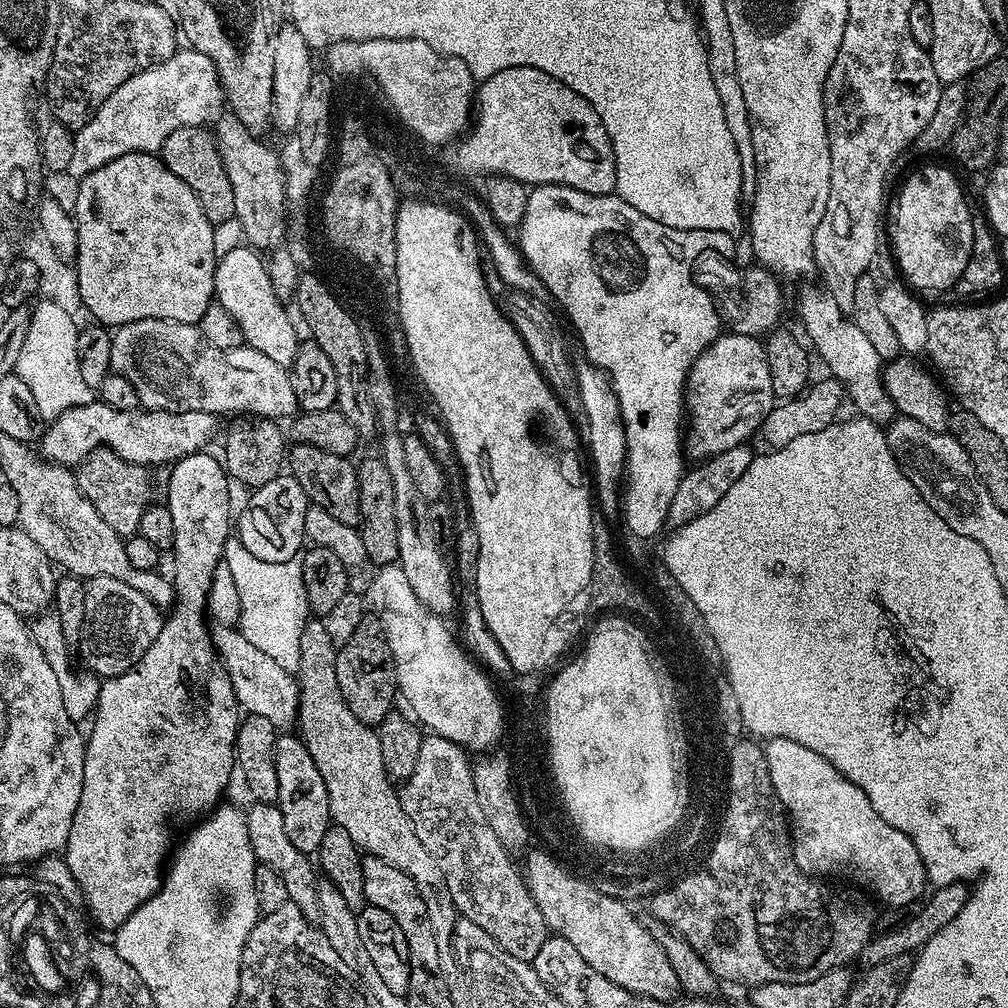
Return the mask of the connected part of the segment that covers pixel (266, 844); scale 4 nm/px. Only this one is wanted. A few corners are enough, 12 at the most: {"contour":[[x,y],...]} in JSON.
{"contour":[[276,804],[251,805],[244,821],[257,861],[286,885],[304,916],[320,911],[317,869],[286,838]]}

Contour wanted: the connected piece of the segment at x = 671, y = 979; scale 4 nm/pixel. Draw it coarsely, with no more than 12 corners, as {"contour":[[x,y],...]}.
{"contour":[[544,852],[522,876],[549,929],[610,982],[671,1001],[670,958],[623,899]]}

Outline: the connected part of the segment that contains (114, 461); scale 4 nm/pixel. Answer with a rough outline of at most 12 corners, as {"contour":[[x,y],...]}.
{"contour":[[103,447],[74,473],[119,536],[139,533],[153,499],[145,465]]}

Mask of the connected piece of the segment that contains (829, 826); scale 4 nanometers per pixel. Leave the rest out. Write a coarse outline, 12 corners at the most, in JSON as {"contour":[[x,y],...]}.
{"contour":[[763,749],[813,878],[904,910],[928,875],[902,830],[822,754]]}

